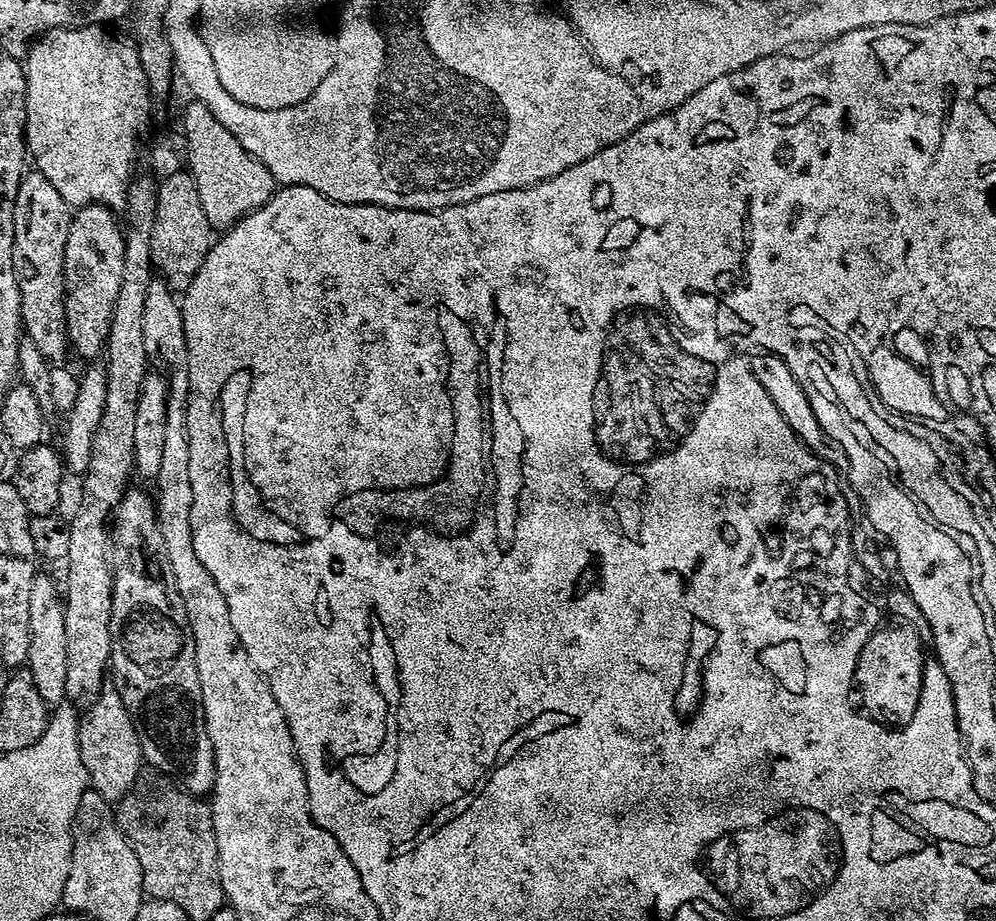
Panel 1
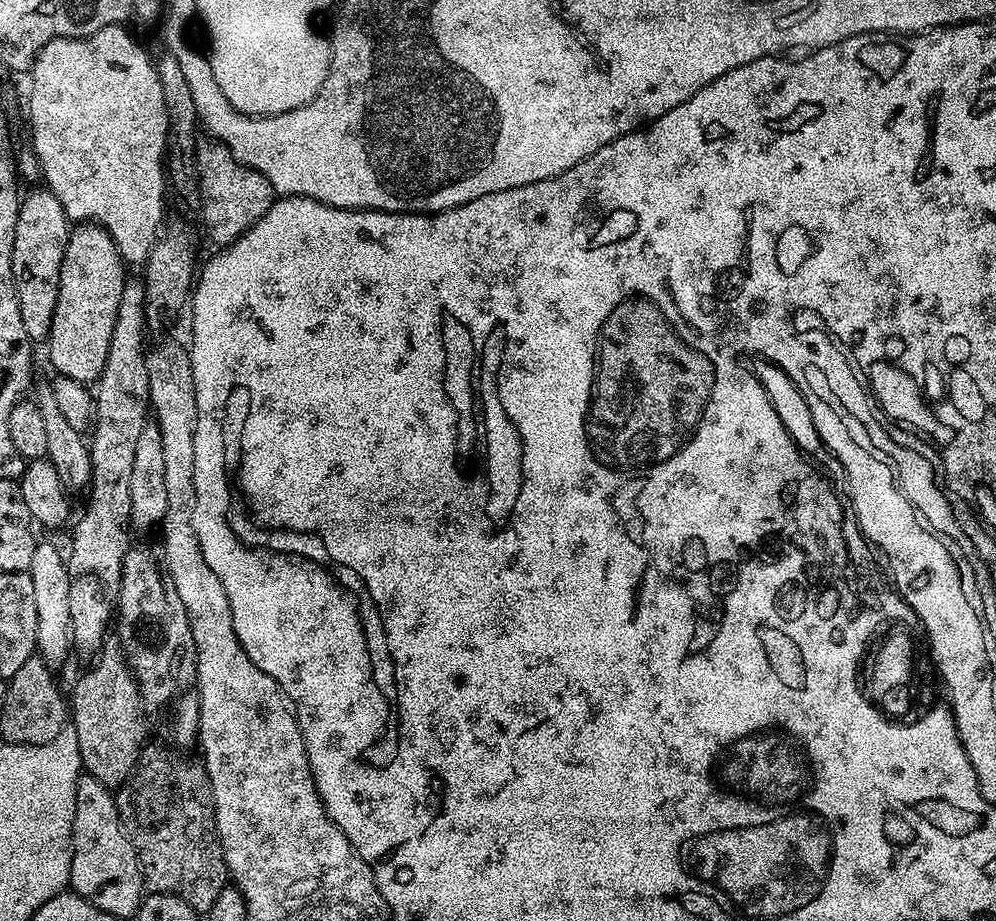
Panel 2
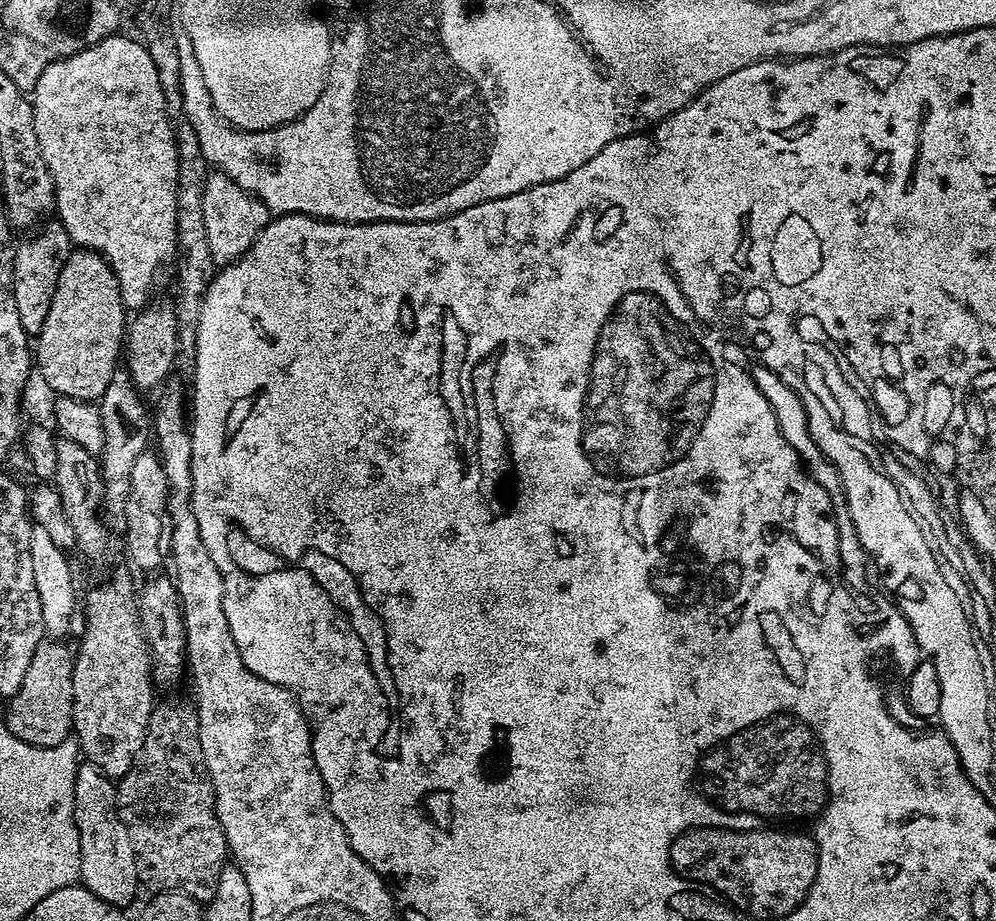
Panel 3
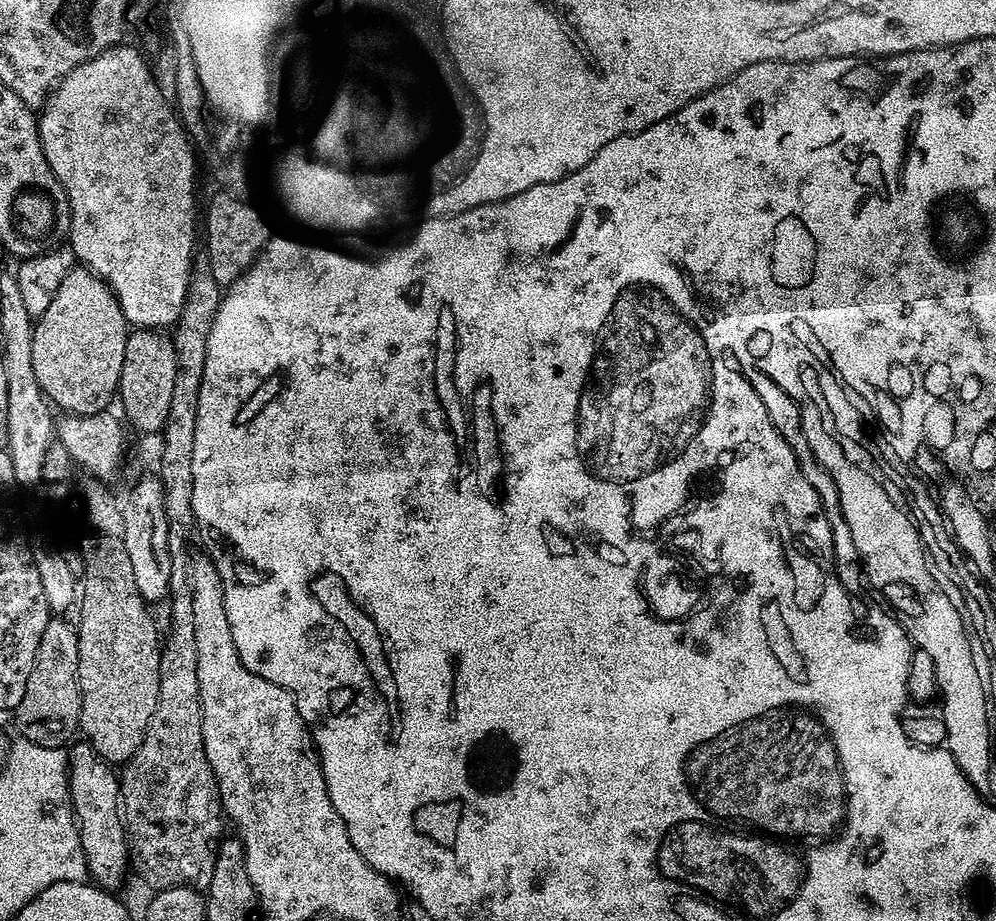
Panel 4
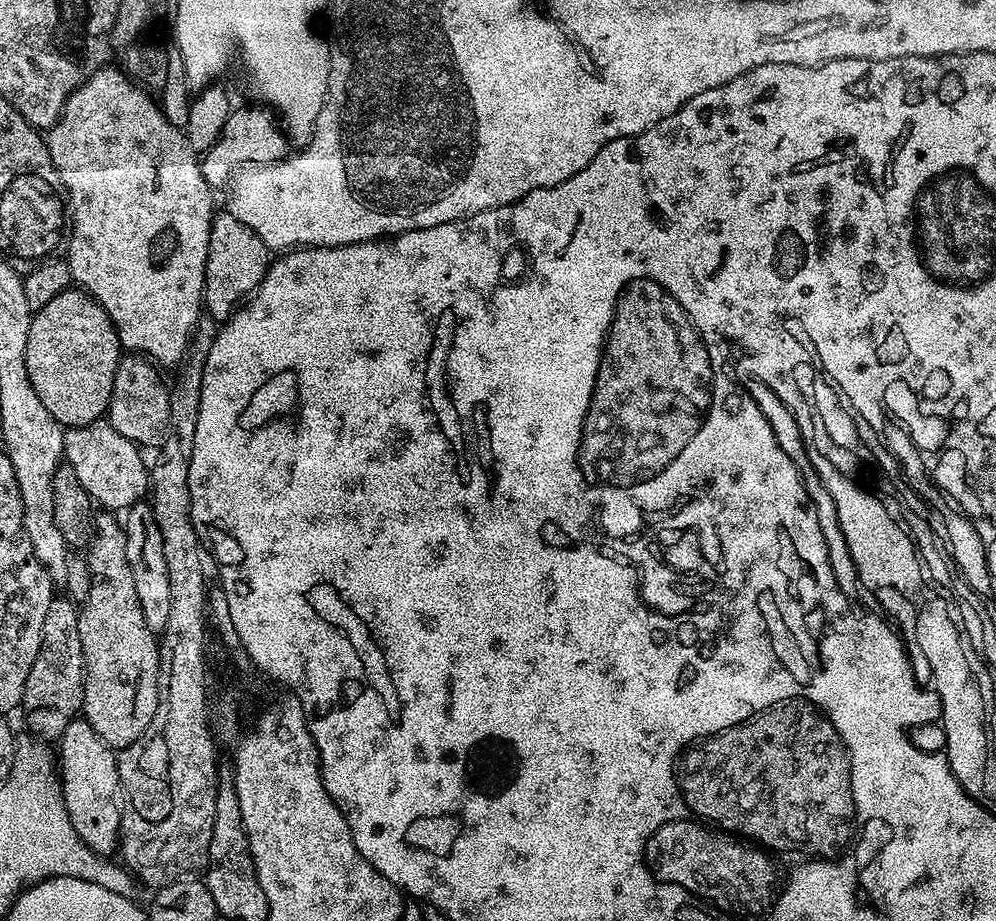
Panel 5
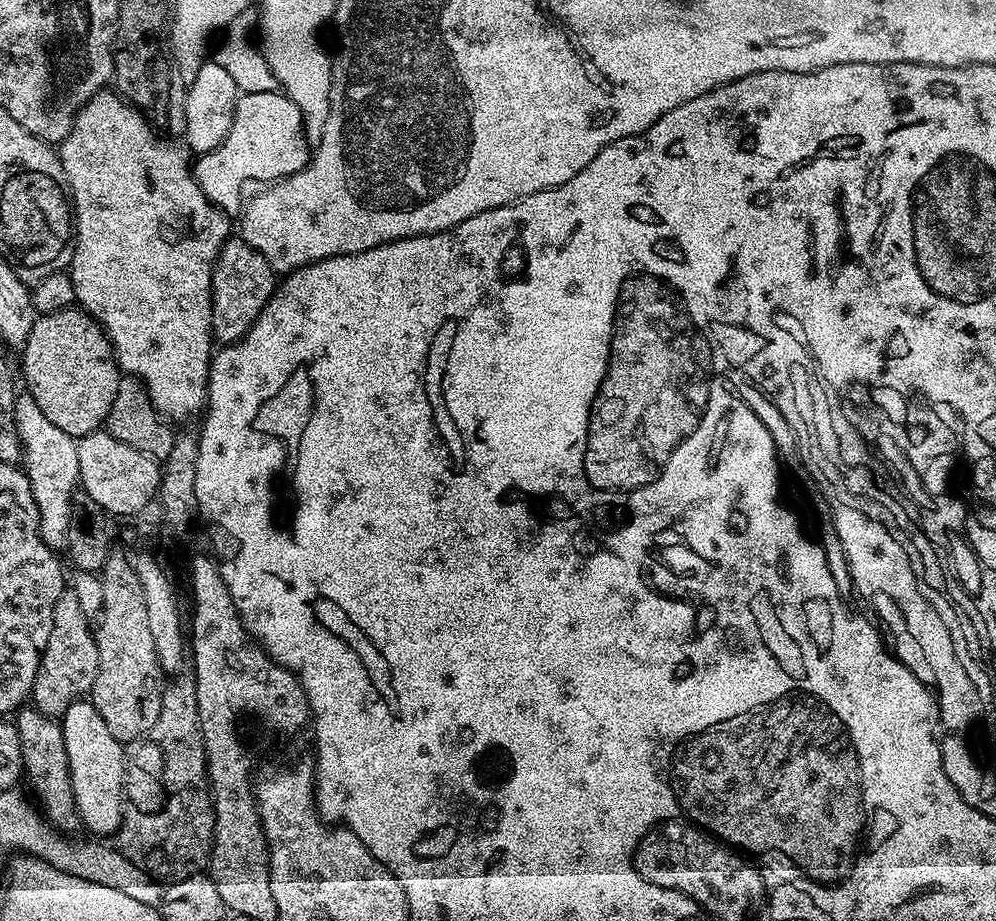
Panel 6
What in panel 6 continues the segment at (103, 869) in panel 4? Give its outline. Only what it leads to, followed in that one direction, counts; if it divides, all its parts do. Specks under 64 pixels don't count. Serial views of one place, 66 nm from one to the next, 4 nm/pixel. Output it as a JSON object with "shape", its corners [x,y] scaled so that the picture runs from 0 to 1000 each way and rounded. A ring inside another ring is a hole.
{"shape":[[[91,759],[76,760],[64,773],[62,779],[64,805],[66,806],[66,823],[70,834],[70,853],[74,860],[76,882],[80,886],[81,896],[93,903],[93,909],[108,910],[111,906],[119,904],[120,894],[124,890],[127,861],[124,858],[124,818],[126,809],[106,793],[106,784],[102,784],[102,775],[92,764]]]}

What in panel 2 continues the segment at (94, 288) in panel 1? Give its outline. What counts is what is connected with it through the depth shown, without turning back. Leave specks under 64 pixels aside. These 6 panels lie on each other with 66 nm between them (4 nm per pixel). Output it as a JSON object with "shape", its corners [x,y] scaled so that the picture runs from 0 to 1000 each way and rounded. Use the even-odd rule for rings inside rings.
{"shape":[[[80,241],[69,251],[66,271],[62,276],[62,293],[58,306],[58,324],[52,342],[52,353],[46,366],[48,391],[59,407],[74,410],[78,415],[91,418],[99,414],[106,397],[106,387],[110,384],[110,367],[114,367],[114,350],[118,345],[118,328],[122,328],[122,315],[127,307],[127,288],[118,267],[101,243]]]}

